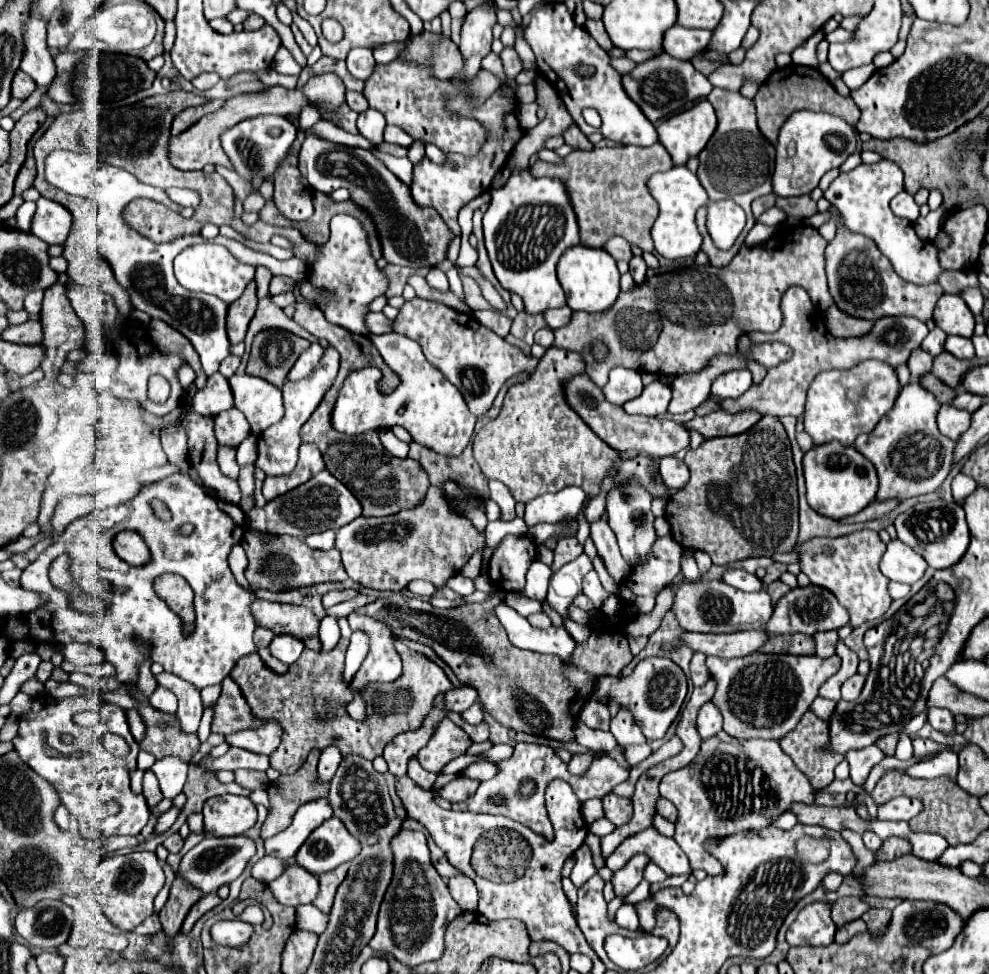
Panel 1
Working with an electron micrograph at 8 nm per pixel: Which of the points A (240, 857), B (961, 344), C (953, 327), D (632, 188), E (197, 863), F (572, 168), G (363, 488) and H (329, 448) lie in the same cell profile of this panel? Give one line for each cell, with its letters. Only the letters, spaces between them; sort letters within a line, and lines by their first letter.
A E
B
C
D F
G H

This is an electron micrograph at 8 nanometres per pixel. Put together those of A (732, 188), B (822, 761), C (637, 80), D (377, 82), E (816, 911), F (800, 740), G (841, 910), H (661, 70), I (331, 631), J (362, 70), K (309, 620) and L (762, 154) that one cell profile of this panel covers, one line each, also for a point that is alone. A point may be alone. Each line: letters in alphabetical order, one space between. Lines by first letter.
A L
B F
C H
D
E
G
I
J
K

